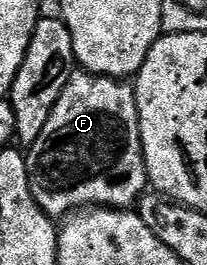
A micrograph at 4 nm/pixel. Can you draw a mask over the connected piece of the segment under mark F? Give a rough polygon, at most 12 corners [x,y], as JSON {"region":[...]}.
{"region":[[75,70],[28,145],[48,216],[150,187],[136,87]]}

